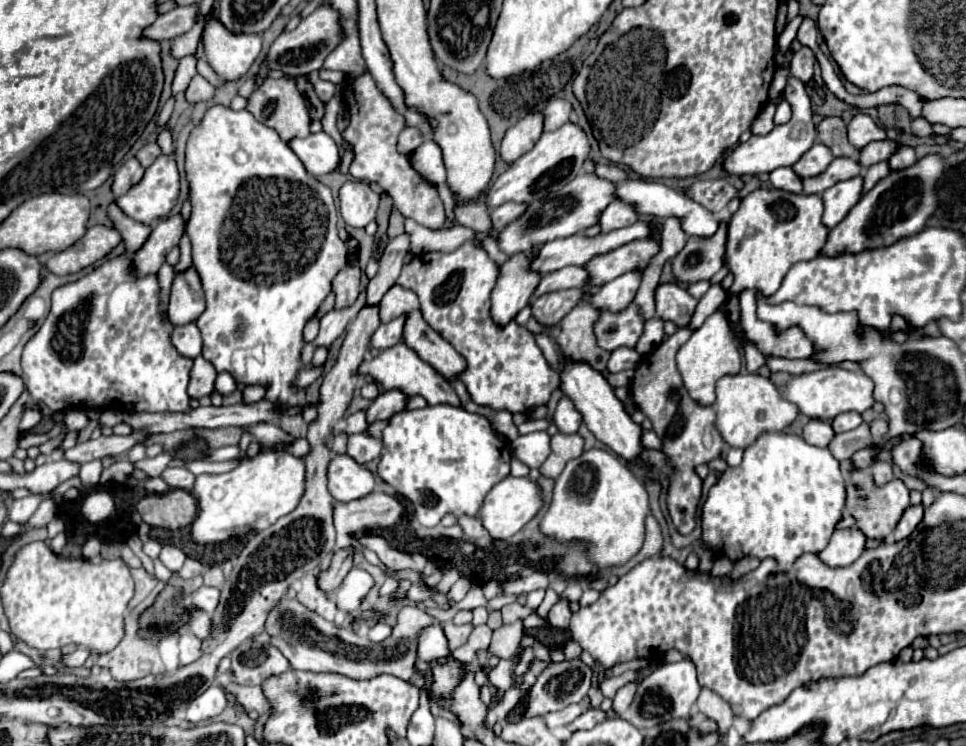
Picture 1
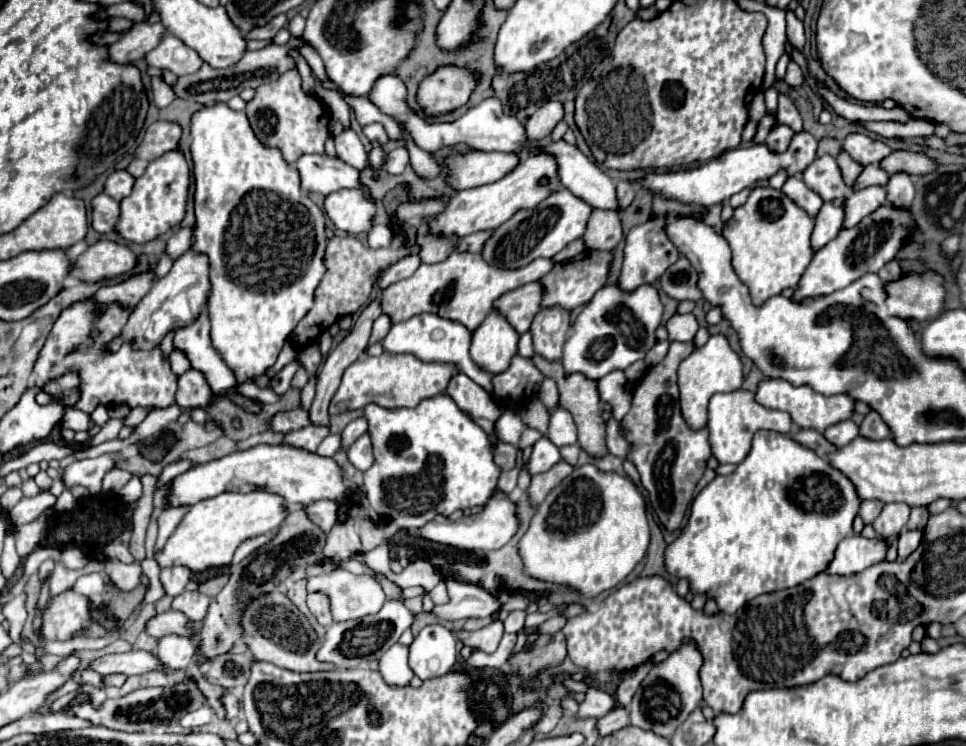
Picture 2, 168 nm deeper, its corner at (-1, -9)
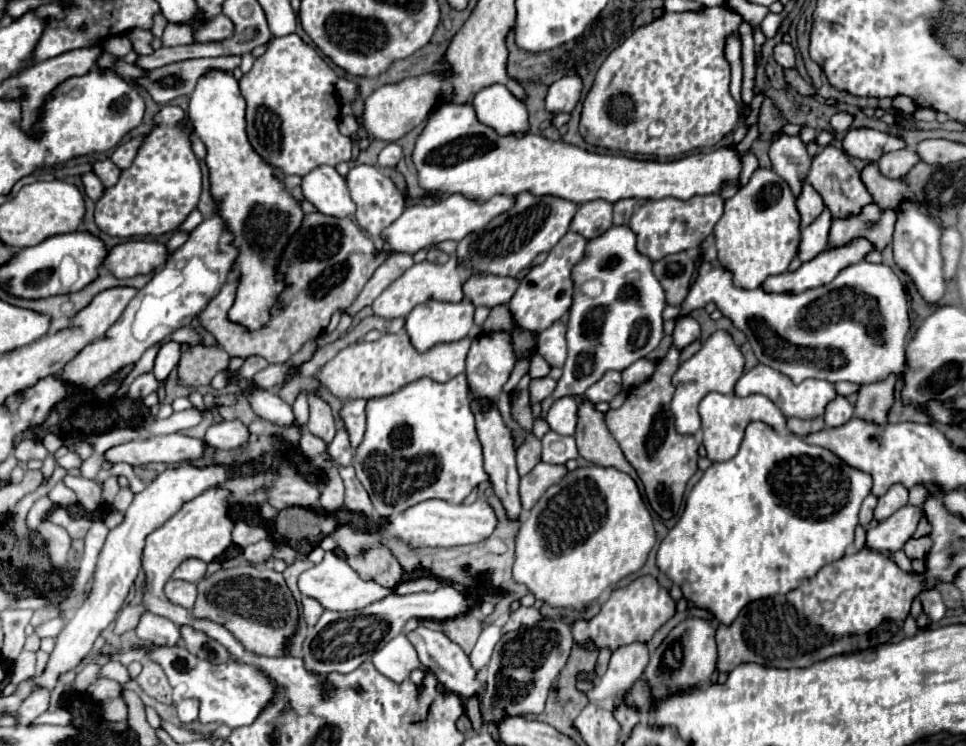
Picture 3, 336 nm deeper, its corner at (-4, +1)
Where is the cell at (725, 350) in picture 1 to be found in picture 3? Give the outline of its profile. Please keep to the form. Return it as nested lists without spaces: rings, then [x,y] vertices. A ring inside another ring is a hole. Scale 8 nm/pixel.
[[[716,331],[714,335],[710,335],[702,343],[700,351],[694,357],[690,357],[686,363],[682,363],[672,377],[672,385],[676,391],[674,391],[670,409],[676,421],[676,431],[680,435],[694,435],[700,429],[698,403],[702,401],[702,397],[712,391],[732,393],[734,383],[738,381],[738,377],[742,377],[742,373],[744,373],[744,355],[734,345],[732,337],[726,331]]]

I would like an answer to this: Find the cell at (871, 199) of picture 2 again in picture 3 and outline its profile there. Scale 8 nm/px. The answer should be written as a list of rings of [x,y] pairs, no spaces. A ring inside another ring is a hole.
[[[876,203],[862,209],[862,217],[848,217],[834,221],[828,235],[828,247],[842,247],[854,239],[866,239],[878,251],[892,241],[896,213],[882,209]]]

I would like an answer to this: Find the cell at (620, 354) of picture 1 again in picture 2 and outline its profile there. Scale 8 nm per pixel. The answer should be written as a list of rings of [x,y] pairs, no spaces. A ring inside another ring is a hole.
[[[619,369],[607,373],[603,379],[599,379],[601,401],[607,401],[613,405],[613,415],[617,421],[621,421],[631,407],[631,395],[625,391],[625,383],[627,383],[625,373]]]

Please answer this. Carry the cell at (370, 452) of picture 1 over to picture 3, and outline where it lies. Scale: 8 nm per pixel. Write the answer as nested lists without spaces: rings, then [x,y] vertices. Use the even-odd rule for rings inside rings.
[[[348,399],[348,401],[344,401],[344,405],[340,409],[340,417],[342,417],[344,427],[348,431],[352,447],[360,445],[360,441],[364,437],[364,431],[366,431],[364,407],[366,407],[364,399]]]

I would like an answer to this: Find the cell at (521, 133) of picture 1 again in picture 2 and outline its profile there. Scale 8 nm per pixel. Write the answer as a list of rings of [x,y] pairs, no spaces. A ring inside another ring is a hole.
[[[549,101],[543,107],[539,107],[535,111],[535,115],[529,117],[529,121],[525,123],[525,133],[527,133],[527,141],[529,143],[539,143],[541,139],[549,137],[549,133],[553,131],[553,127],[563,119],[563,105]]]

